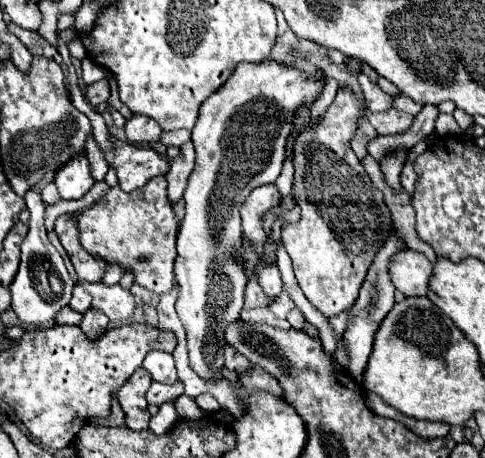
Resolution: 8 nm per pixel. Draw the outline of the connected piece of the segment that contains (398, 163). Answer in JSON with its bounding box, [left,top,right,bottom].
[381,152,405,190]

